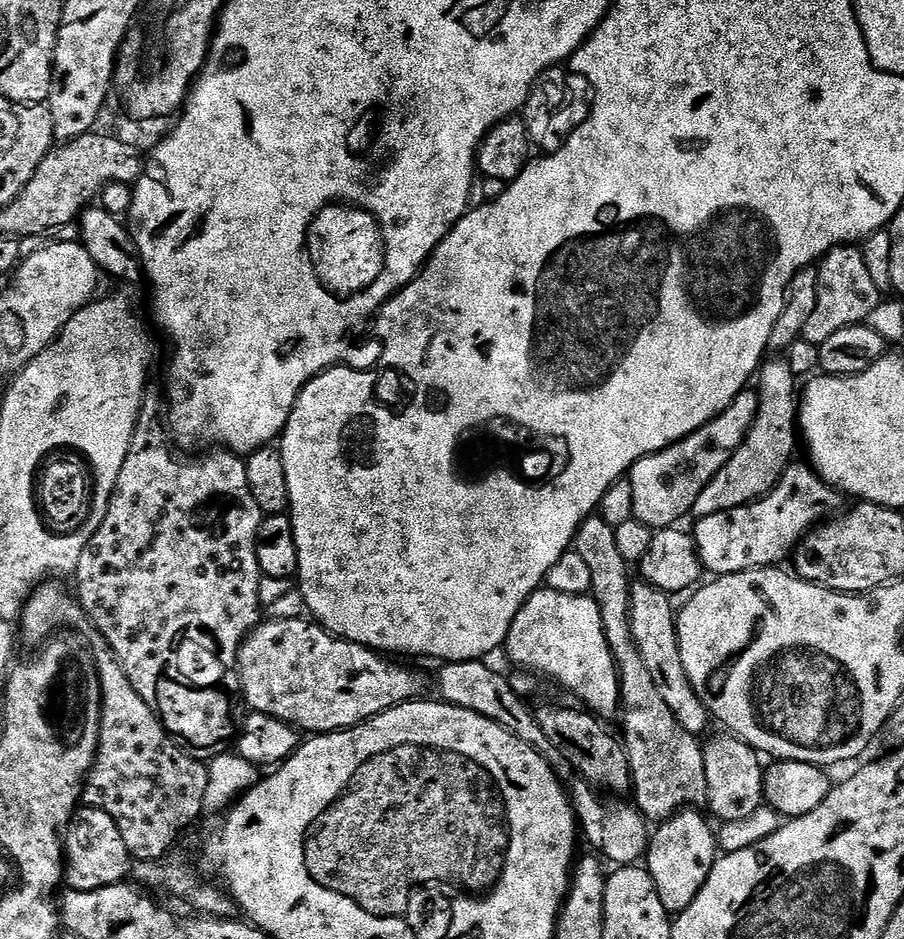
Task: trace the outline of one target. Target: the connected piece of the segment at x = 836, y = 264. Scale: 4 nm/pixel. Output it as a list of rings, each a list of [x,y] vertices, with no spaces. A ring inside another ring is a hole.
[[[859,247],[831,248],[819,261],[818,267],[818,303],[814,305],[814,314],[806,318],[802,339],[820,345],[826,342],[826,338],[838,334],[838,330],[868,324],[876,314],[876,307],[882,303],[882,293],[874,286],[873,277]]]

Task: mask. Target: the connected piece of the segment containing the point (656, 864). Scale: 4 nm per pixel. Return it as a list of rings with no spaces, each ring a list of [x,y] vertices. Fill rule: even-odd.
[[[681,810],[669,820],[663,821],[660,828],[651,833],[648,841],[646,867],[650,878],[654,878],[654,886],[658,898],[662,898],[662,906],[669,914],[679,914],[698,898],[698,890],[710,878],[710,870],[718,859],[718,836],[708,825],[709,817],[703,816],[700,810]]]

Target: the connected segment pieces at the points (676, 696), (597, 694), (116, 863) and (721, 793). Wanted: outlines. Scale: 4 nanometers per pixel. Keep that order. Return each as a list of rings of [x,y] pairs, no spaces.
[[[643,578],[637,579],[630,590],[630,628],[632,637],[654,678],[654,684],[662,693],[666,706],[678,718],[678,724],[691,736],[703,737],[703,732],[710,725],[710,713],[707,704],[704,704],[690,686],[690,678],[686,678],[686,666],[682,666],[682,650],[680,649],[680,635],[678,634],[678,612],[672,609],[673,597],[669,593],[658,590]]]
[[[547,586],[541,587],[524,603],[522,610],[518,610],[510,626],[510,634],[504,640],[503,651],[508,652],[509,658],[520,667],[517,669],[532,674],[541,672],[542,675],[557,680],[562,687],[569,688],[587,711],[601,718],[617,715],[620,707],[620,673],[616,670],[616,659],[606,642],[606,630],[598,602],[591,595],[558,594]]]
[[[87,806],[81,807],[68,825],[64,854],[64,879],[67,887],[74,890],[98,890],[102,886],[127,881],[128,867],[134,864],[126,850],[126,842],[122,842],[122,834],[118,834],[118,826],[114,826],[114,818],[102,810]]]
[[[723,734],[724,736],[716,736],[709,744],[703,745],[704,761],[706,762],[706,786],[708,787],[708,803],[707,807],[712,808],[711,815],[717,816],[717,821],[737,820],[738,818],[747,818],[749,814],[754,814],[754,810],[758,810],[765,803],[764,799],[764,773],[765,765],[760,765],[762,761],[761,753],[751,748],[745,740],[741,740],[739,736],[731,734]]]

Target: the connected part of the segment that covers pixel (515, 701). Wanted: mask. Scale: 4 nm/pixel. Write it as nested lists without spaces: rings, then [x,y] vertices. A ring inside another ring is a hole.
[[[453,660],[441,663],[439,668],[440,673],[436,676],[436,684],[434,680],[434,688],[440,691],[439,699],[443,703],[474,710],[498,722],[506,730],[510,730],[514,738],[526,742],[526,746],[541,754],[553,751],[546,734],[542,734],[542,726],[538,726],[535,711],[531,707],[528,709],[529,701],[512,689],[511,679],[507,675],[504,677],[502,673],[495,672],[484,660]]]

